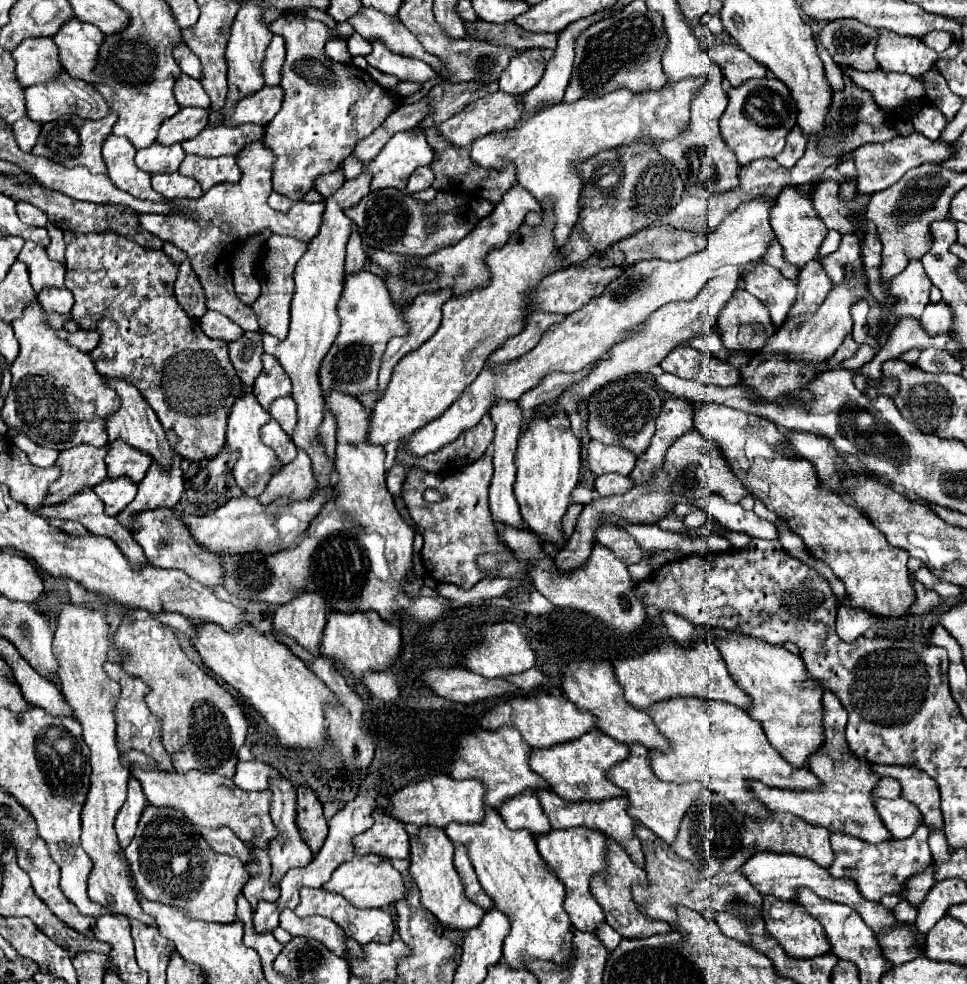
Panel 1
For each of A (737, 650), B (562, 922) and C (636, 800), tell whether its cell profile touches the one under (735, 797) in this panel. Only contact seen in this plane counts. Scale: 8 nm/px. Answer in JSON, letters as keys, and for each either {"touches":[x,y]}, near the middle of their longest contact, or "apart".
{"A":{"touches":[773,744]},"B":"apart","C":{"touches":[669,781]}}

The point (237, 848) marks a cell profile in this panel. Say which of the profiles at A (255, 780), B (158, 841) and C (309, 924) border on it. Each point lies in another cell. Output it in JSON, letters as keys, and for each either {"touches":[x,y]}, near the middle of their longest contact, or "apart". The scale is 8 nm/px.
{"A":"apart","B":{"touches":[227,853]},"C":"apart"}

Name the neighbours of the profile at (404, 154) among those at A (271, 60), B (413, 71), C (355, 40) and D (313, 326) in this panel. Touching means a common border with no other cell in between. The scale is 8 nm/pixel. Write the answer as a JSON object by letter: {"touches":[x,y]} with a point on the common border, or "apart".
{"A":"apart","B":"apart","C":"apart","D":{"touches":[370,178]}}

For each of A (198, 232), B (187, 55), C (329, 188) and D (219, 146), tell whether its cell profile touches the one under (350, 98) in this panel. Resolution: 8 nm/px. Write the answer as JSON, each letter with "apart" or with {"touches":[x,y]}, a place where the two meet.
{"A":{"touches":[273,162]},"B":"apart","C":{"touches":[324,172]},"D":{"touches":[262,133]}}

